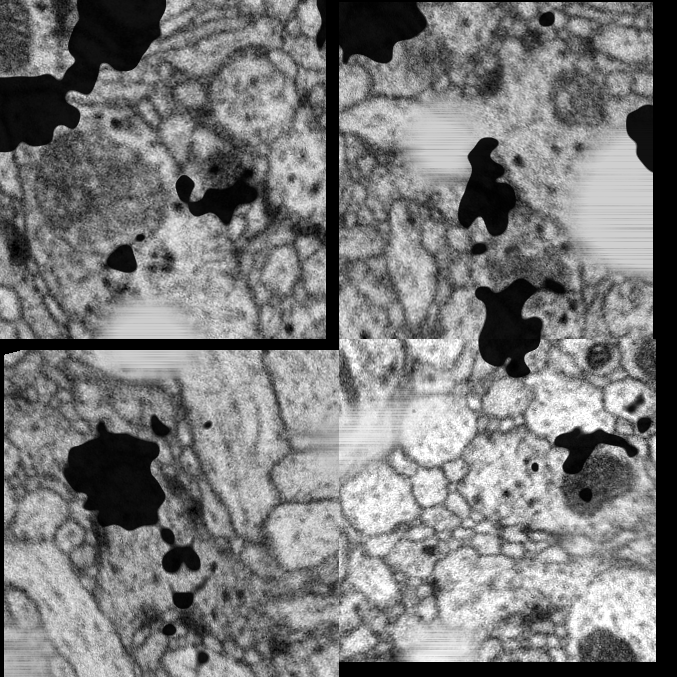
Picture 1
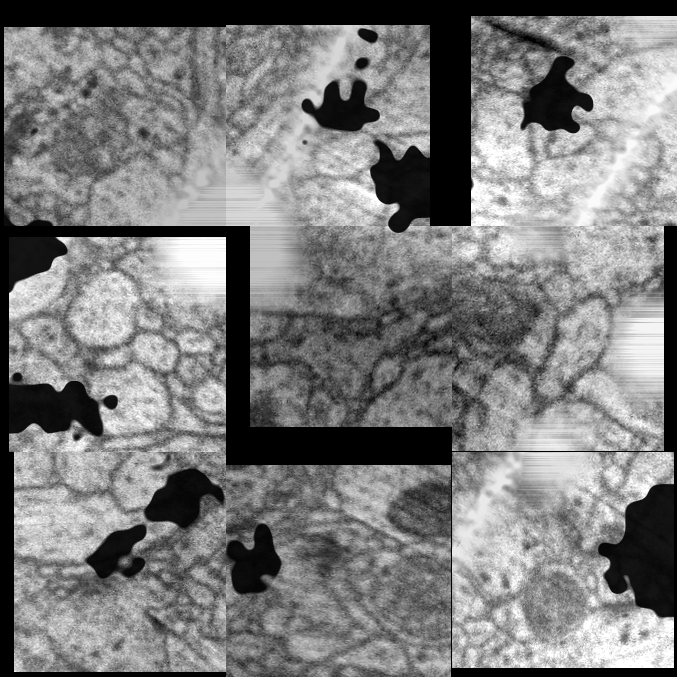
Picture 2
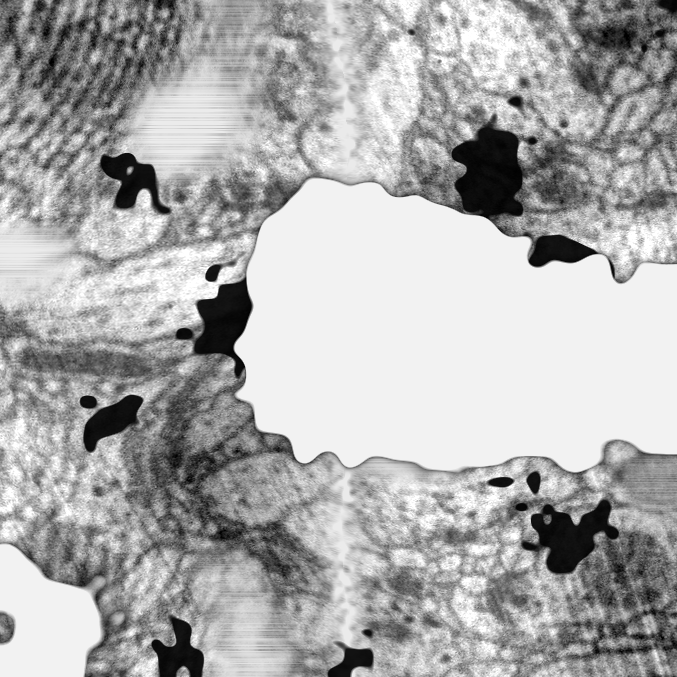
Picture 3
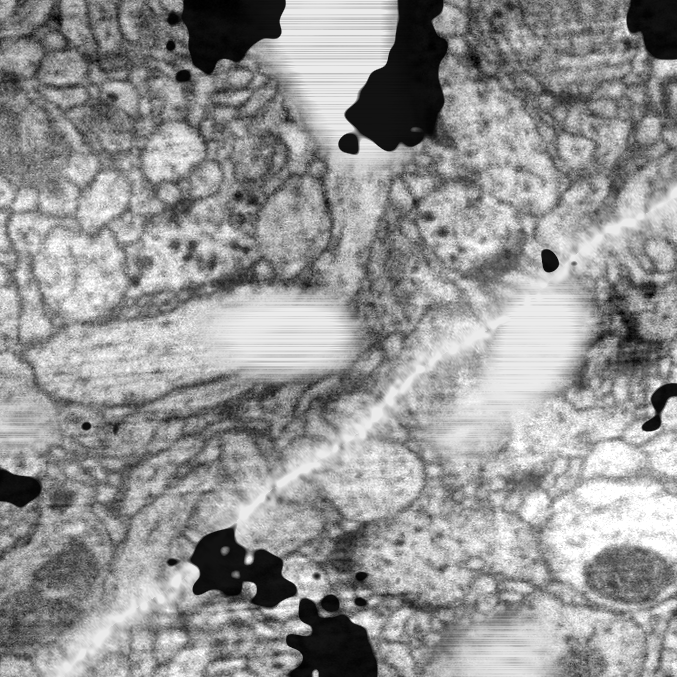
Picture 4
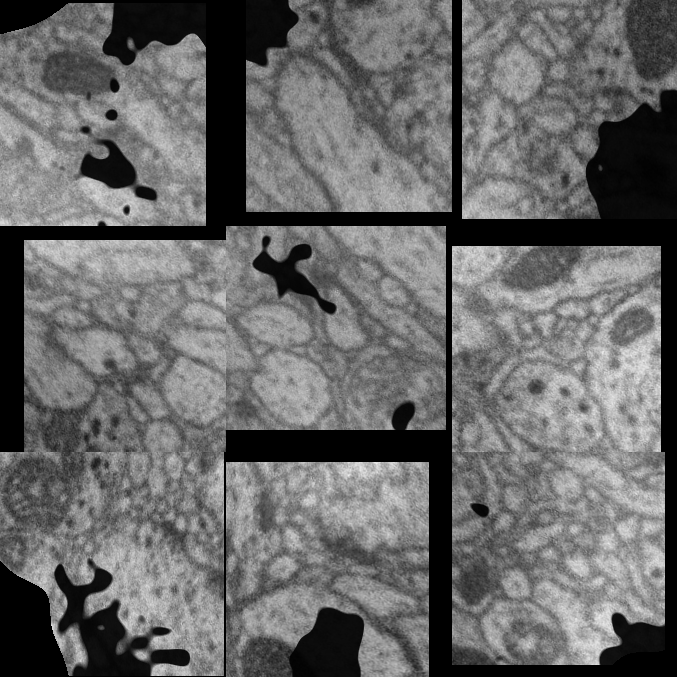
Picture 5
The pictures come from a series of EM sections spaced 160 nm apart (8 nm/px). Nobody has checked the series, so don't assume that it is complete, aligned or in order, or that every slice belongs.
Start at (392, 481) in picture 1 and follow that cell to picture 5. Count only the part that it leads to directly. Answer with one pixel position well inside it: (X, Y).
(56, 383)

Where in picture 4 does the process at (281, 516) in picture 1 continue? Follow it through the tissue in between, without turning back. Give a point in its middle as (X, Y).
(84, 279)

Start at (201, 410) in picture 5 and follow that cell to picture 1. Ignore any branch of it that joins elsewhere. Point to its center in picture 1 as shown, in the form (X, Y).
(436, 431)

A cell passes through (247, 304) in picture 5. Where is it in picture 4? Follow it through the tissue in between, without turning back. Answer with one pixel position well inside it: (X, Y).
(227, 499)

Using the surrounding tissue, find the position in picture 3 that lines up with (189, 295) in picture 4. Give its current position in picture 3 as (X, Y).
(245, 221)

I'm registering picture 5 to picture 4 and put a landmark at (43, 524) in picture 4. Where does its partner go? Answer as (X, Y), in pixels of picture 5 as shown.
(80, 141)

